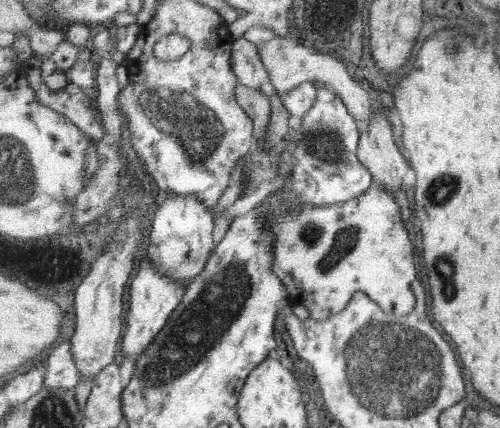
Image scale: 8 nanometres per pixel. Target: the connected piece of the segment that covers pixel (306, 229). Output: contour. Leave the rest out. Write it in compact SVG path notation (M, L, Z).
M372 190L366 192L354 198L351 201L336 203L335 205L294 205L283 204L283 198L275 195L274 192L269 193L267 196L267 202L269 202L269 210L273 212L273 216L277 216L277 222L280 222L276 226L277 239L275 240L275 264L273 270L282 279L282 282L287 286L288 293L290 293L290 304L302 304L307 309L311 310L311 318L319 321L333 320L334 316L338 313L342 313L344 309L350 304L352 297L357 293L365 293L374 302L377 302L384 311L388 313L392 312L396 315L410 314L417 307L418 299L414 292L414 282L420 277L420 271L418 264L414 262L414 244L412 239L410 240L410 231L406 229L404 225L405 219L402 218L401 204L394 196L390 196L390 193L382 192L382 190Z

